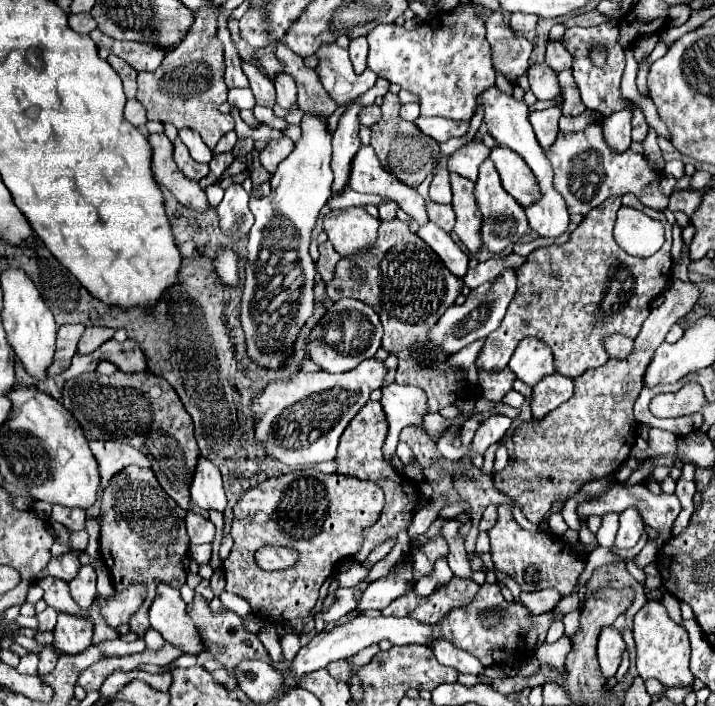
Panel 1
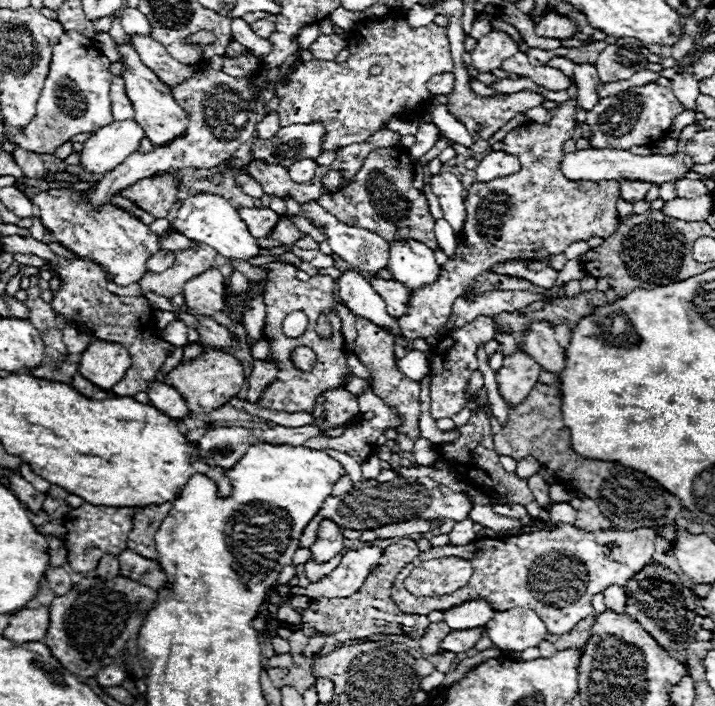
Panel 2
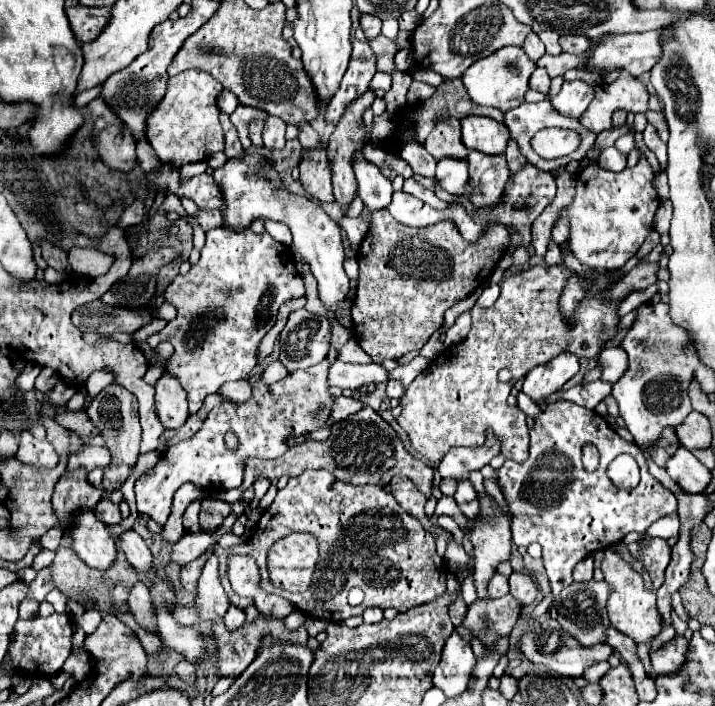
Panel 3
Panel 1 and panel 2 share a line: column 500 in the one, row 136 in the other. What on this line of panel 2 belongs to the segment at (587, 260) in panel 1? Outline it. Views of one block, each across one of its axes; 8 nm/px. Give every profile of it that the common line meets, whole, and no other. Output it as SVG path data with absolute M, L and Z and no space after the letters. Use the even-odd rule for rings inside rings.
M392 10L388 16L380 20L366 20L362 28L356 30L360 34L358 42L350 42L350 58L342 64L312 64L310 62L298 62L292 74L288 76L288 82L278 80L272 88L272 94L280 100L276 112L280 118L280 126L290 124L310 124L320 122L326 130L322 148L324 150L340 150L350 144L360 144L374 132L378 132L384 120L388 118L406 118L406 116L420 116L414 114L418 110L424 110L422 106L430 100L430 92L426 88L426 82L440 72L454 72L454 60L450 54L450 42L446 36L446 28L438 24L428 24L422 28L412 30L406 22L406 16L402 12ZM374 64L380 64L382 74L372 76L370 68Z

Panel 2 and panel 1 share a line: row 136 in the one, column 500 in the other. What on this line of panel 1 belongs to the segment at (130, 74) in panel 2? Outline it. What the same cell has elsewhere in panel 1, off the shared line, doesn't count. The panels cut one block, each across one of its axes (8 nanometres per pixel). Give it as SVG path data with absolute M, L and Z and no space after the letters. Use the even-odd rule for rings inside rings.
M498 146L490 152L490 158L496 164L496 170L502 178L502 186L514 200L520 202L522 208L534 204L540 198L538 182L534 182L532 176L534 172L530 170L530 166L526 166L520 154L512 152L510 148Z

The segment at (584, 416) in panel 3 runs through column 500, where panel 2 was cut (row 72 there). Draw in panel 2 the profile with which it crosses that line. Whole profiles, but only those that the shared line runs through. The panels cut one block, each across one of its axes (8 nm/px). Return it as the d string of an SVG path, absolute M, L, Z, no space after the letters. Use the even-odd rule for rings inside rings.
M490 32L478 40L476 48L470 52L472 68L468 68L468 76L476 78L478 74L500 68L506 58L512 58L518 52L514 40L504 32Z

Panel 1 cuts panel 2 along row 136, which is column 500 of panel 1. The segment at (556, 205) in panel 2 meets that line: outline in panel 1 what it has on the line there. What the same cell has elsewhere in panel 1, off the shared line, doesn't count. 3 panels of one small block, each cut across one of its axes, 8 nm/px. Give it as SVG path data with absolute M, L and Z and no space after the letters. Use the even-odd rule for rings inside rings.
M502 504L498 506L498 520L496 524L488 530L490 536L490 546L492 546L492 560L494 560L494 568L498 572L508 572L508 576L512 576L522 592L536 592L536 590L544 590L544 588L556 588L562 596L570 596L576 590L578 584L578 576L582 574L586 560L580 558L566 542L562 536L550 534L550 532L532 532L532 530L524 530L518 526L518 522L512 516L512 504Z

